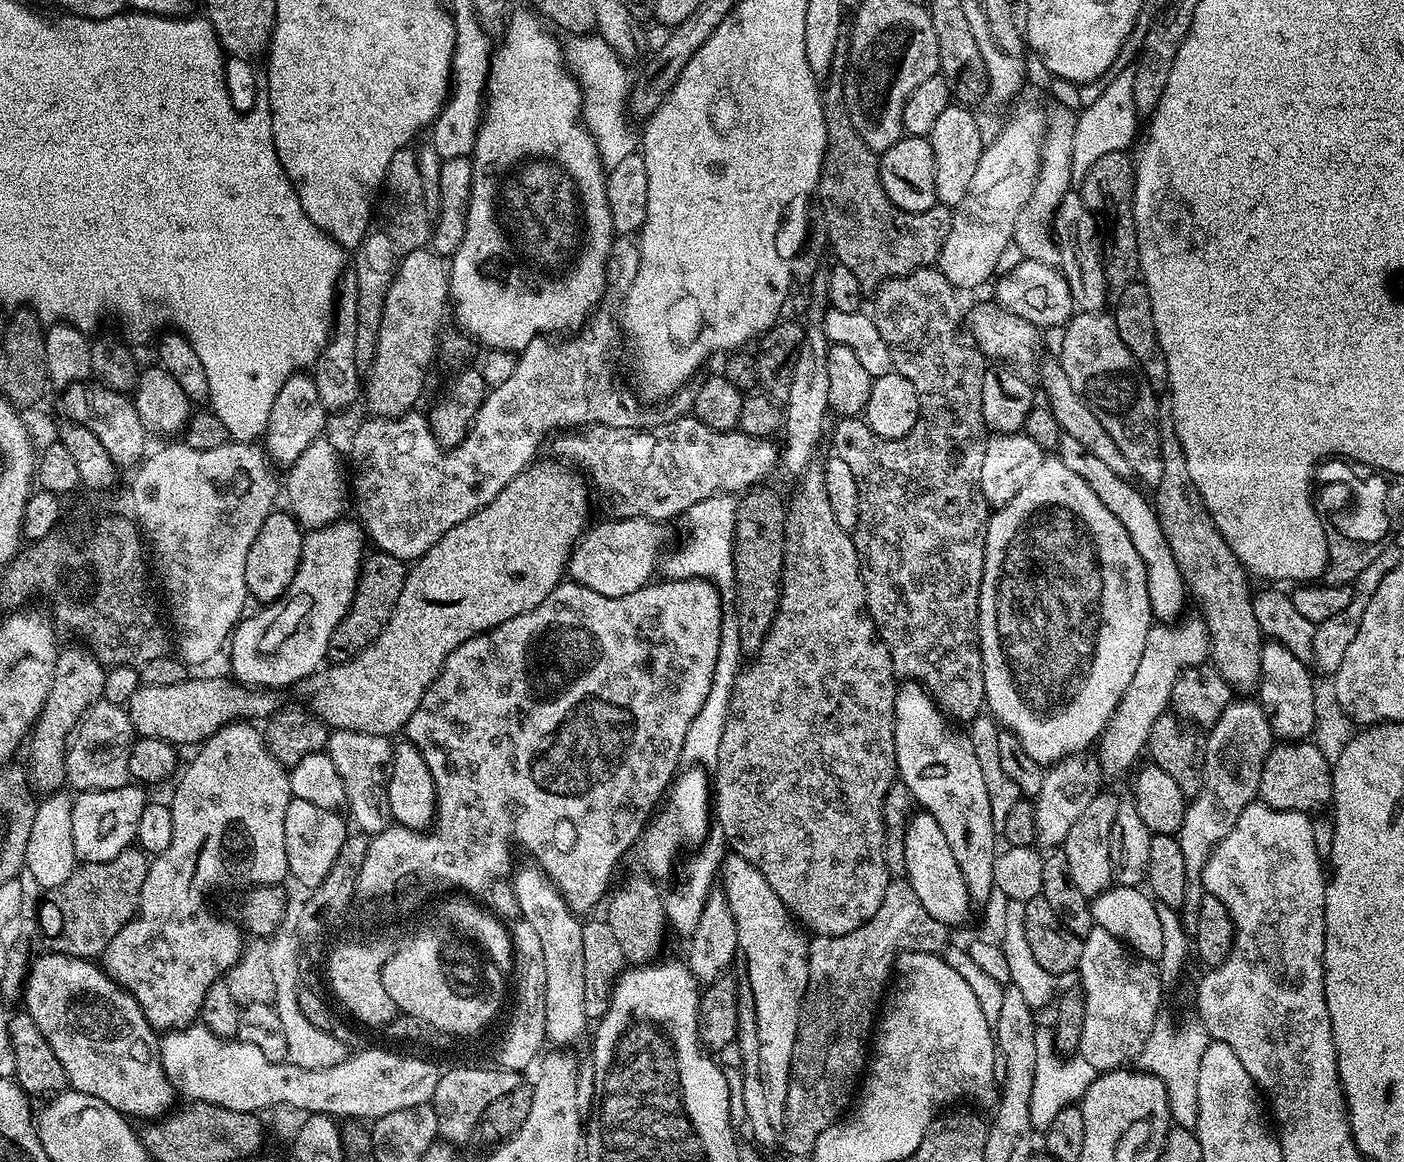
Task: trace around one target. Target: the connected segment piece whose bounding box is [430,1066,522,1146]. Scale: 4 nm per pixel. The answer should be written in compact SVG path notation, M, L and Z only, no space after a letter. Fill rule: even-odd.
M455 1066L441 1071L431 1098L432 1109L438 1118L438 1136L453 1146L473 1139L482 1110L502 1094L508 1094L522 1083L521 1073L506 1069L458 1069ZM449 1070L449 1072L447 1072Z

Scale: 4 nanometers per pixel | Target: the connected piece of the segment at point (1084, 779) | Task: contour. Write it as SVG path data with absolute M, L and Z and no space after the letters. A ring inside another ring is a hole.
M1092 754L1065 756L1045 771L1042 790L1034 798L1034 822L1036 823L1036 844L1041 849L1052 850L1063 845L1070 826L1090 806L1092 799L1102 790L1100 761Z

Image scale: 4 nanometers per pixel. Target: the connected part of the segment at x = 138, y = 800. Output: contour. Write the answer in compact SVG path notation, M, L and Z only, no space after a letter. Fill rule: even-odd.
M125 786L114 790L94 790L93 792L77 791L72 801L73 846L77 861L86 864L110 862L110 858L118 858L136 839L138 818L142 818L142 810L146 803L145 789L140 786Z

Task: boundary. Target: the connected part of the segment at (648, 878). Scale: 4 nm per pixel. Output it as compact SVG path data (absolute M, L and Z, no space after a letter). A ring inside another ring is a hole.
M643 875L630 877L606 900L606 919L610 929L614 930L615 941L620 945L625 961L636 966L655 961L661 955L660 947L664 944L664 930L666 931L664 896L656 889L657 881L651 875Z

